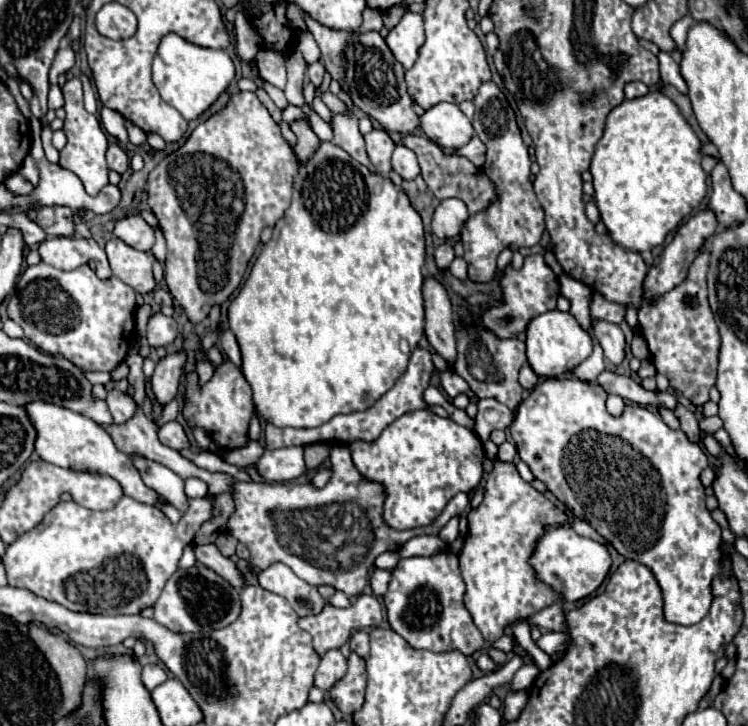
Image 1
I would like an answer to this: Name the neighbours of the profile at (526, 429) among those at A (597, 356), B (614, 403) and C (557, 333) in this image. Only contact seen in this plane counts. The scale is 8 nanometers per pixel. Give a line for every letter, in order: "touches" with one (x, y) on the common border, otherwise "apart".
A: touches (585, 380)
B: touches (609, 412)
C: touches (552, 377)

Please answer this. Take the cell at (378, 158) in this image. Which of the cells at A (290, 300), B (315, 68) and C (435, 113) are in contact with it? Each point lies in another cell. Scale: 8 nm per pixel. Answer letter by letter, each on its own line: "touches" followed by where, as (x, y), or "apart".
A: touches (378, 172)
B: apart
C: apart

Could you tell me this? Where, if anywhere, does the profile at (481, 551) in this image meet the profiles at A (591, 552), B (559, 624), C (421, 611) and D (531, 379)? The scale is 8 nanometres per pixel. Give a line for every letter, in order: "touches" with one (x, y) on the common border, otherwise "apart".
A: touches (534, 569)
B: touches (541, 608)
C: touches (464, 603)
D: apart

